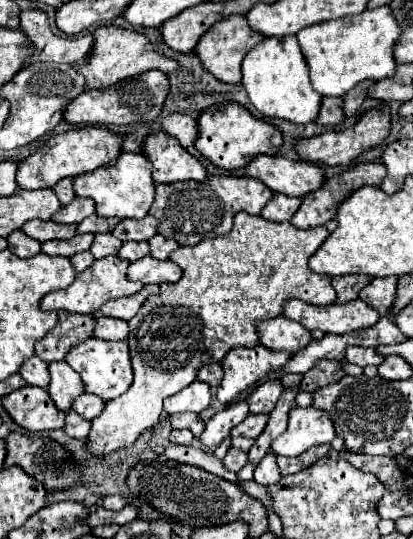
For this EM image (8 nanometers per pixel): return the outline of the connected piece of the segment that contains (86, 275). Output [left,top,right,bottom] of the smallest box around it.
[39,257,143,315]

